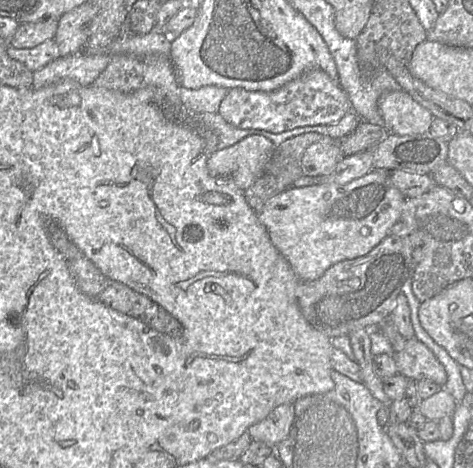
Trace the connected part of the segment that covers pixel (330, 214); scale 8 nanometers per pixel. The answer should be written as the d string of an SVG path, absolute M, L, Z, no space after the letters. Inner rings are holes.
M373 169L347 184L291 187L269 199L258 219L300 281L321 277L334 264L368 254L401 217L406 197L392 184L389 171Z

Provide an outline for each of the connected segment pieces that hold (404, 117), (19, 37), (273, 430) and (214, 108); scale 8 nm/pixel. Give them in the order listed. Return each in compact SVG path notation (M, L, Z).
M403 90L388 91L378 99L378 109L389 134L428 132L434 116Z
M56 17L20 24L9 46L17 49L33 48L55 36L59 24Z
M284 403L274 408L263 420L251 425L246 432L253 440L274 448L284 440L294 421L294 405Z
M208 85L199 89L179 87L184 114L189 117L218 113L220 105L230 89Z

